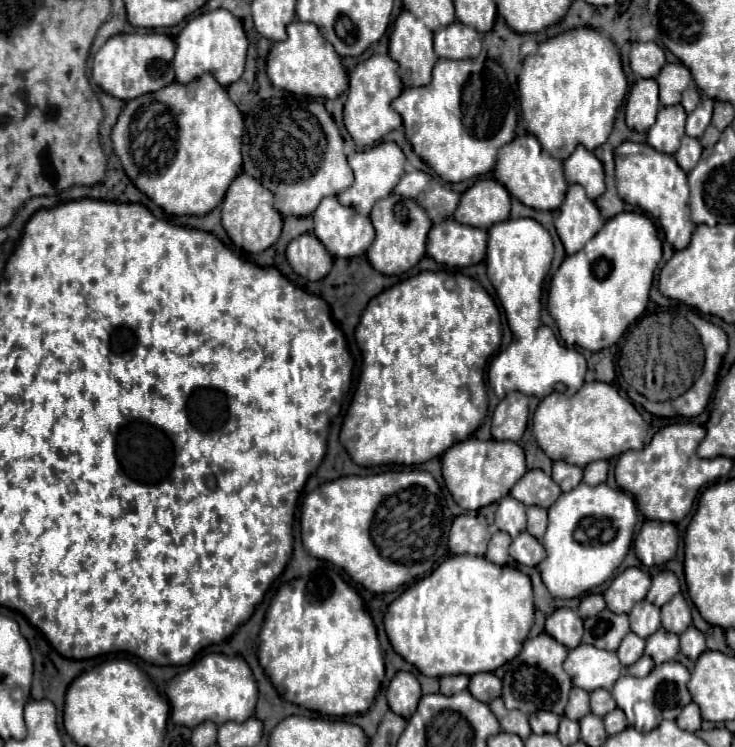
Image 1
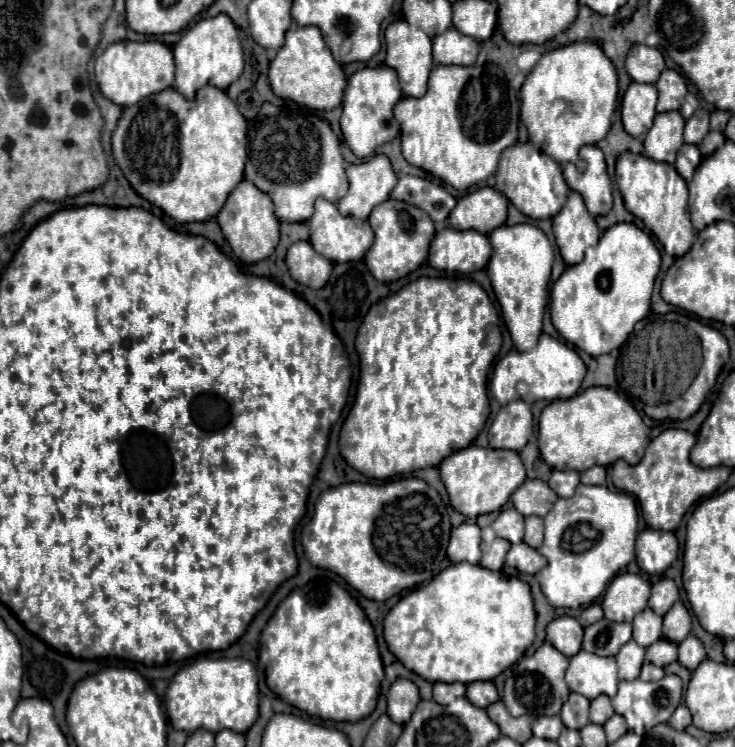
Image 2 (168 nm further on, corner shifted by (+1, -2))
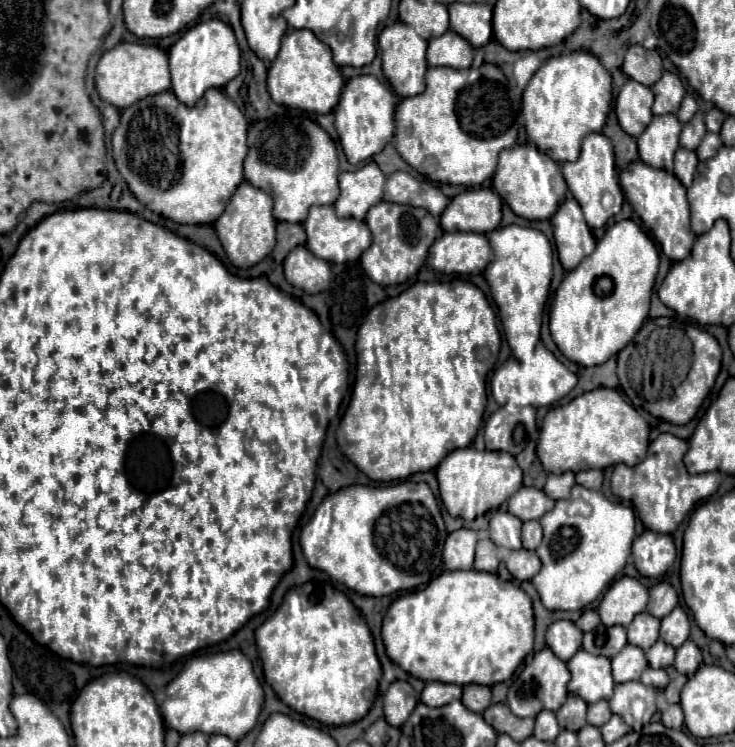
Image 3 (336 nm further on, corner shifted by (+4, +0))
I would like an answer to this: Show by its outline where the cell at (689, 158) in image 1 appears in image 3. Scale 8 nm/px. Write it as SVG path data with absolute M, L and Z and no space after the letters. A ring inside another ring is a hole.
M679 148L675 152L675 176L683 182L683 186L691 186L695 168L697 168L697 154L687 148Z

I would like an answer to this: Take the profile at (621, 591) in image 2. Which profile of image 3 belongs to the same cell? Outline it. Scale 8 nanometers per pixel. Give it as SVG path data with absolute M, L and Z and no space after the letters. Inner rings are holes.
M621 576L609 586L597 612L605 626L629 626L633 616L645 610L647 598L647 588L639 580L631 576Z

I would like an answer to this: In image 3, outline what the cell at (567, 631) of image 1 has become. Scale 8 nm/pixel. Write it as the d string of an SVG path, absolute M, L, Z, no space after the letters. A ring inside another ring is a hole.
M571 620L553 622L545 634L547 646L555 650L555 654L559 654L559 658L563 658L565 662L581 648L581 638L583 632Z

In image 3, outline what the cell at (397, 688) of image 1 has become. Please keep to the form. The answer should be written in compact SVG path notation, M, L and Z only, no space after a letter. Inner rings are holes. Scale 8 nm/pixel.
M393 682L383 698L383 710L385 710L385 720L391 726L401 726L411 710L417 706L417 694L411 688L409 682Z

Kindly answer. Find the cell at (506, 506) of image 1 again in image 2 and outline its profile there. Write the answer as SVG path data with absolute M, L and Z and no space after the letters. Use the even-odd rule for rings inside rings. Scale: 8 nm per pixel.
M514 508L502 510L494 520L492 530L496 532L496 536L508 540L510 544L520 544L524 536L524 518Z

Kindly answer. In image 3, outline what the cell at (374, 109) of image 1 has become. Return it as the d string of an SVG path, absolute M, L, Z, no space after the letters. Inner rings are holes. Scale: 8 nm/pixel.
M353 76L341 94L341 100L335 108L335 128L343 146L343 152L347 150L347 160L351 164L359 164L373 154L381 152L385 144L391 140L395 122L393 122L393 110L395 110L395 94L387 82L381 82L375 76Z

